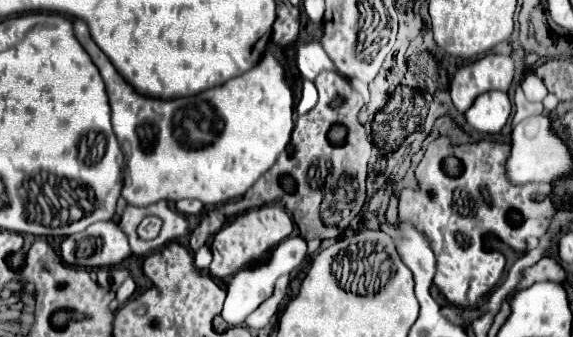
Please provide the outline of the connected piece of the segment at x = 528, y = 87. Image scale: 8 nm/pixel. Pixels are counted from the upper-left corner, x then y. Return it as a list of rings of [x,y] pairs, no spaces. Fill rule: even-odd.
[[[528,72],[528,76],[524,78],[524,82],[521,82],[521,87],[523,92],[526,93],[526,96],[530,96],[532,100],[542,100],[548,93],[546,86],[539,78],[534,76],[534,72]]]

